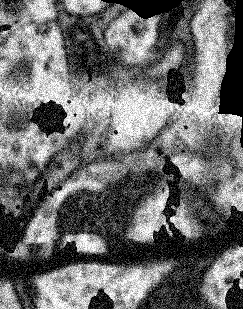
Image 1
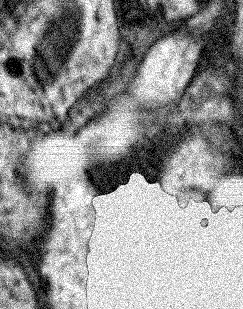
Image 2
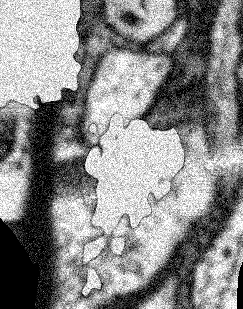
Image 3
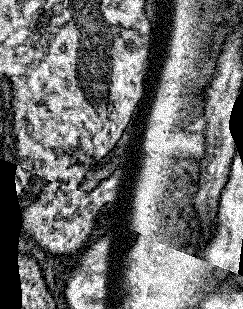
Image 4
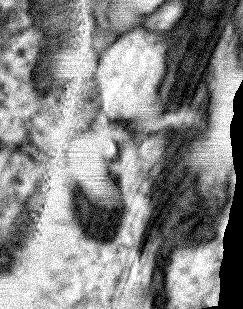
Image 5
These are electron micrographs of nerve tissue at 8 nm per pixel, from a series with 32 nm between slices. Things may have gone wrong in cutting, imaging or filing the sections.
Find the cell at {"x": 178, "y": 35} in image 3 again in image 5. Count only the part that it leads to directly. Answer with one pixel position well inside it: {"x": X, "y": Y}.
{"x": 163, "y": 20}

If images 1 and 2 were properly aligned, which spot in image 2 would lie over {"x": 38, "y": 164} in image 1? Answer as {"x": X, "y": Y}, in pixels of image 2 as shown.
{"x": 61, "y": 116}

